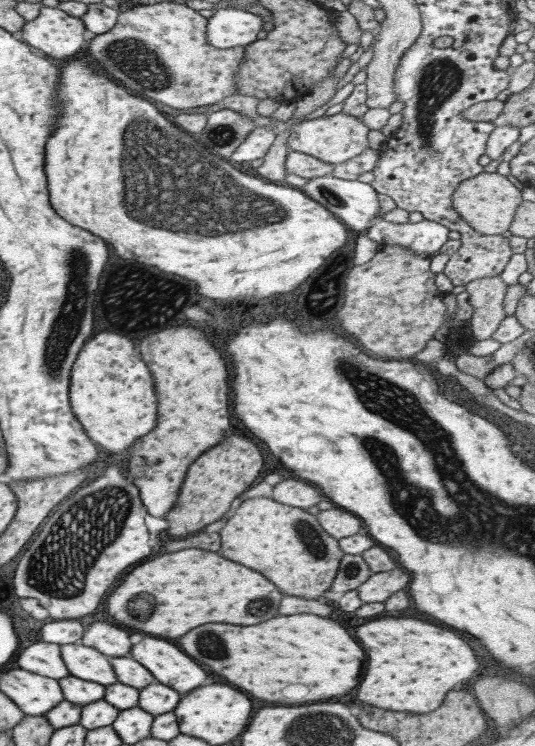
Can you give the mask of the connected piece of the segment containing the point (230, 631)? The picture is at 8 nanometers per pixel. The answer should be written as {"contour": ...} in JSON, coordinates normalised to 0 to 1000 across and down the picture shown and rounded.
{"contour":[[[587,823],[516,826],[482,839],[385,836],[333,858],[363,885],[393,893],[430,917],[497,941],[568,944],[643,933],[673,914],[680,874],[632,834]]]}

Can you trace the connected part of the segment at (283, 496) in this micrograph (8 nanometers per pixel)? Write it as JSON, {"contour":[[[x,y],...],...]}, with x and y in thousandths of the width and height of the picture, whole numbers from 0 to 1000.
{"contour":[[[527,643],[510,654],[508,668],[516,673],[553,681],[583,681],[602,670],[602,661],[594,654],[583,654],[561,643]]]}

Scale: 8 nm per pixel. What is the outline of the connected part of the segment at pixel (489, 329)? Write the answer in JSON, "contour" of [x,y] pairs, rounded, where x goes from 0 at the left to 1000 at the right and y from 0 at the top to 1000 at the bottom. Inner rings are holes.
{"contour":[[[914,370],[882,375],[869,385],[884,410],[879,429],[884,453],[888,457],[918,453],[946,424],[940,405],[948,381],[933,370]]]}

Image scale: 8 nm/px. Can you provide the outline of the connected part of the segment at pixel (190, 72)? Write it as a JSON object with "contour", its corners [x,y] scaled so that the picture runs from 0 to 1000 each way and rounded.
{"contour":[[[299,3],[277,8],[256,7],[247,13],[222,16],[217,32],[189,47],[164,55],[164,75],[179,88],[215,110],[269,133],[303,137],[318,145],[366,145],[393,142],[443,123],[439,99],[458,76],[458,62],[400,64],[387,56],[389,25],[348,7]]]}

